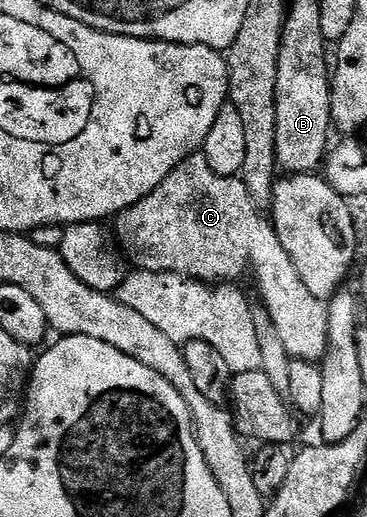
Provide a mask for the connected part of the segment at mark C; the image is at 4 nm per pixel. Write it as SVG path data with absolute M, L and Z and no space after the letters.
M193 155L185 159L182 164L174 171L170 171L170 175L166 175L166 179L162 179L162 183L158 183L158 187L154 187L154 191L150 195L143 197L138 203L131 205L126 211L116 214L114 224L116 224L115 240L120 240L119 248L122 250L123 256L133 261L137 270L154 273L176 273L178 276L191 278L193 281L205 283L236 283L238 279L247 271L248 265L252 268L252 273L256 276L256 289L260 292L262 300L262 308L270 315L270 319L274 325L274 331L278 333L278 339L282 341L282 347L288 352L289 358L297 361L308 361L316 363L324 356L324 352L328 349L328 315L325 306L316 300L314 295L310 295L310 291L306 291L306 287L302 283L302 279L298 279L296 268L290 263L290 259L286 255L286 251L282 247L282 243L276 237L276 230L272 228L267 220L260 218L261 210L250 199L250 193L246 191L246 183L239 176L220 177L208 165L203 155Z

